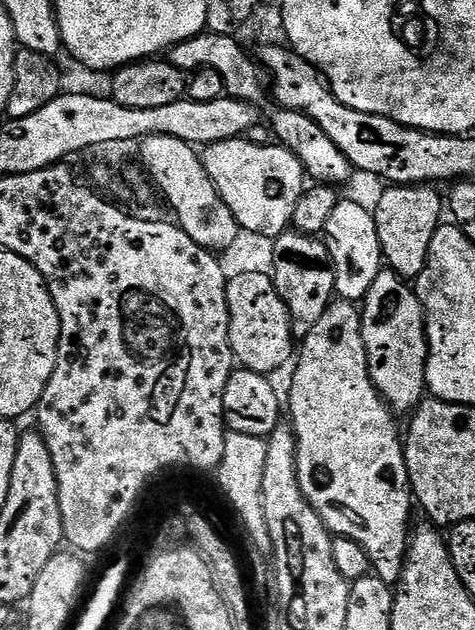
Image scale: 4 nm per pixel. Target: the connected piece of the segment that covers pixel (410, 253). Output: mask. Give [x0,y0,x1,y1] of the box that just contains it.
[373,184,445,280]

